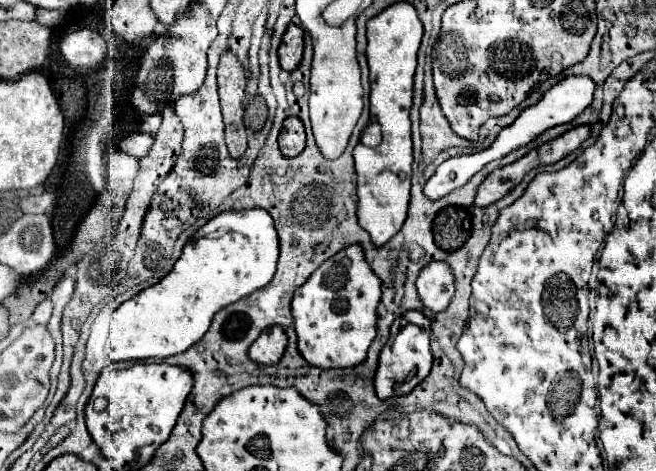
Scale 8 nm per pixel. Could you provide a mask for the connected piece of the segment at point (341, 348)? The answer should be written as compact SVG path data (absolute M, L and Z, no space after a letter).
M359 243L329 257L295 291L291 311L295 319L299 353L307 363L321 369L343 369L359 365L377 337L377 305L381 301L381 279L375 277Z

